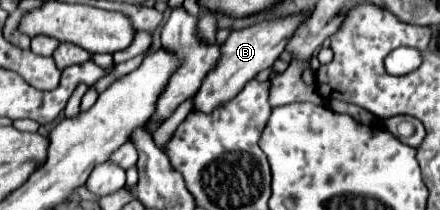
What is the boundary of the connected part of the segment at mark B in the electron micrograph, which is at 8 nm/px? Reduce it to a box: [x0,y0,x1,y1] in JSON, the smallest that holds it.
[192,16,304,114]

